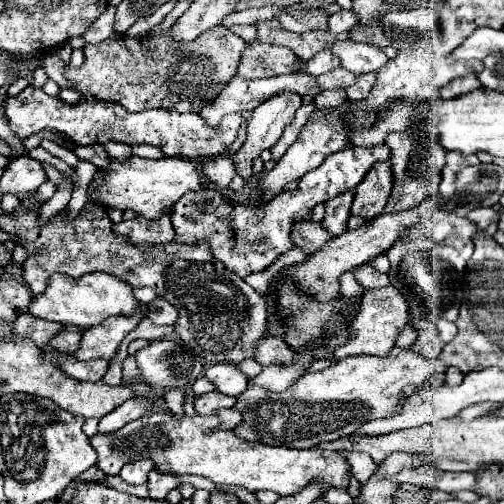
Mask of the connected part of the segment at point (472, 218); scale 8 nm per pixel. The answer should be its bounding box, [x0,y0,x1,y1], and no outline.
[467,208,495,230]

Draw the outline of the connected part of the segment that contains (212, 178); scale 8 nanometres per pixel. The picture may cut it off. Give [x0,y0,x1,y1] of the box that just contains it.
[203,156,235,188]

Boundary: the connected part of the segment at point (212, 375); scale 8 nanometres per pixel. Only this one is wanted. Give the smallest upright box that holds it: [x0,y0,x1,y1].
[205,364,249,396]

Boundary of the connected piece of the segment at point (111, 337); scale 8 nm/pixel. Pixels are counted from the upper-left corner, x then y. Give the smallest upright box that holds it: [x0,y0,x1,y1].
[73,304,147,362]

